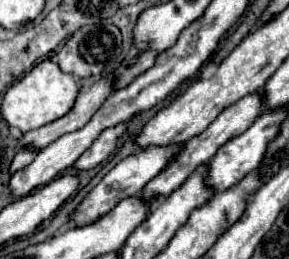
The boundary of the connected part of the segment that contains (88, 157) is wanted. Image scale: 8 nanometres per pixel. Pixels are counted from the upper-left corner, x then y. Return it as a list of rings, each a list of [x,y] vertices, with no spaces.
[[[127,123],[123,125],[117,125],[117,127],[111,127],[111,129],[105,129],[97,141],[73,163],[73,169],[75,171],[89,171],[93,167],[97,167],[99,163],[103,163],[115,149],[115,143],[119,139],[119,135],[123,135]]]

